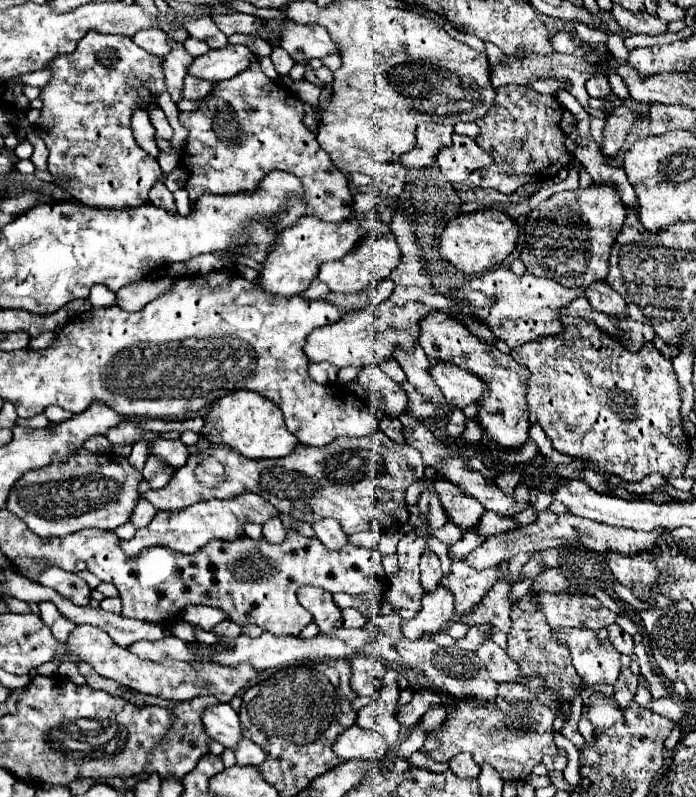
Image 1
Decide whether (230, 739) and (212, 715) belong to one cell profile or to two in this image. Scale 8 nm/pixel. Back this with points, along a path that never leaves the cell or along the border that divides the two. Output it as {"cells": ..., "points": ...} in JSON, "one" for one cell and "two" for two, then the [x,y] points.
{"cells":"one","points":[[223,727]]}

